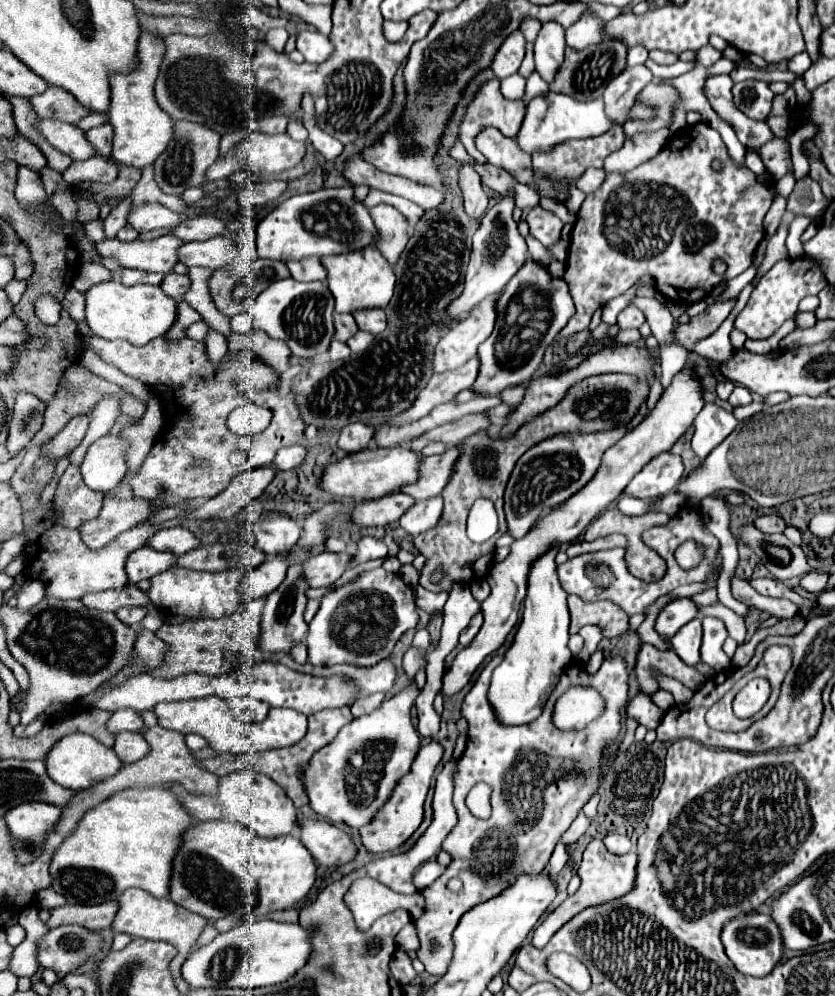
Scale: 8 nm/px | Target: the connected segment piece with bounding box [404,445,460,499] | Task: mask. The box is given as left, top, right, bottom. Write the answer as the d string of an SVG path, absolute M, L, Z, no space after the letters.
M460 445L448 447L442 455L424 457L422 459L422 477L414 485L404 487L404 493L418 497L418 499L438 497L442 493L442 489L448 485L458 457L460 457Z

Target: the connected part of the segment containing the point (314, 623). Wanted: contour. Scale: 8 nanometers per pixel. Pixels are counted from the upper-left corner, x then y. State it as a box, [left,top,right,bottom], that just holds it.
[306,567,418,667]

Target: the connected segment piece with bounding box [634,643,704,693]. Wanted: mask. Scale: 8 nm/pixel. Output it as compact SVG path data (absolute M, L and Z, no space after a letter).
M646 643L642 645L642 649L638 653L638 663L636 663L634 673L640 681L642 691L648 691L648 693L658 691L658 683L654 679L654 673L672 677L692 691L696 691L704 683L704 677L700 679L700 673L694 667L684 665L672 649L670 651L658 651L656 647L646 645Z

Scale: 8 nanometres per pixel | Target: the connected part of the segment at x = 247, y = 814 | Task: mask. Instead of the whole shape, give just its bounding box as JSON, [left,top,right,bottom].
[218,771,300,837]

